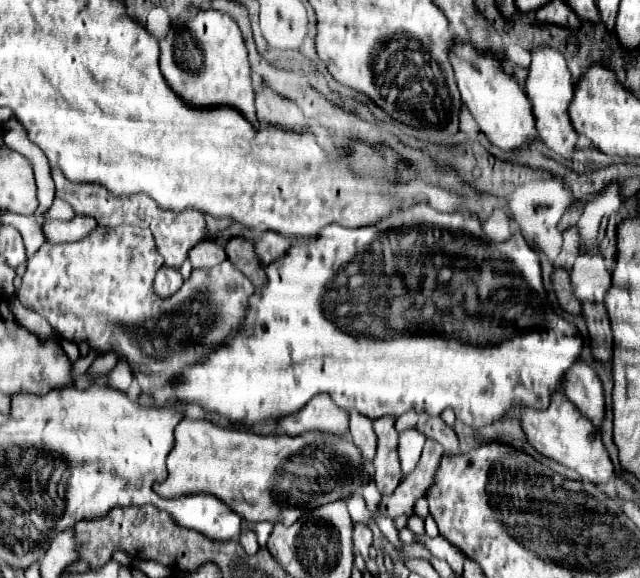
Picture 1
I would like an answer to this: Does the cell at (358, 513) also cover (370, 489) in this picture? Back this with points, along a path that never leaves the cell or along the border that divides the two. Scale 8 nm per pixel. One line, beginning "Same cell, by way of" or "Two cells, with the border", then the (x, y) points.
Two cells, with the border (363, 502), (367, 505), (369, 511), (377, 516)

